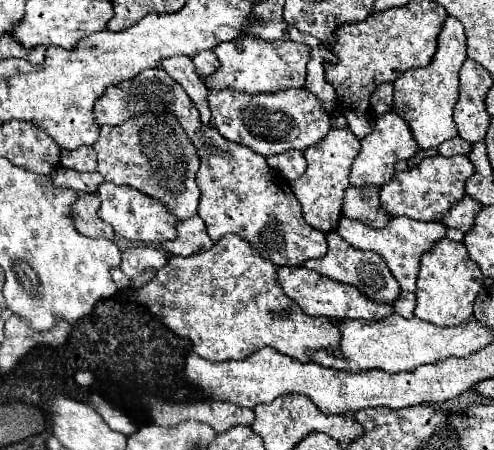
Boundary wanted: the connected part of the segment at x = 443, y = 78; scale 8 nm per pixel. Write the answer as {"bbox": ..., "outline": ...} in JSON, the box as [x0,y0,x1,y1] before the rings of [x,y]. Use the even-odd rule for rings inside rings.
{"bbox":[394,17,466,149],"outline":[[[446,17],[442,31],[438,35],[438,49],[430,65],[424,69],[410,69],[394,81],[394,109],[400,117],[406,119],[412,137],[420,149],[438,147],[442,141],[448,141],[458,135],[458,129],[452,119],[452,109],[458,99],[458,71],[466,59],[466,35],[464,27],[456,17]]]}

